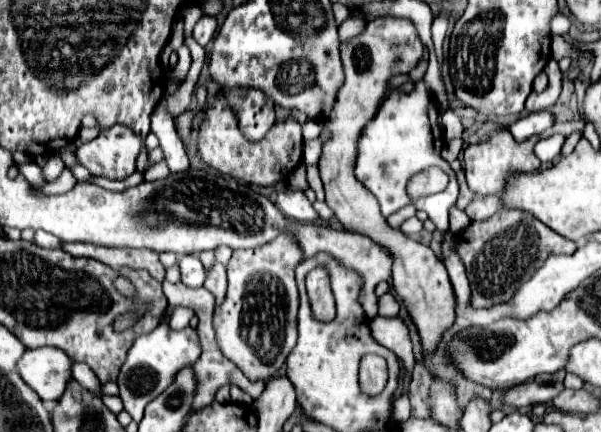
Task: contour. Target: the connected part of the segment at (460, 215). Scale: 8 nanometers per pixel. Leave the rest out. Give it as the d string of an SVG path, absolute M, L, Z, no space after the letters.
M456 207L450 209L450 231L454 235L460 235L464 229L468 229L468 225L470 225L470 219L464 211L460 211Z

